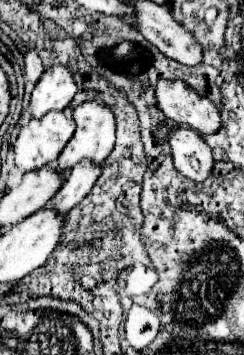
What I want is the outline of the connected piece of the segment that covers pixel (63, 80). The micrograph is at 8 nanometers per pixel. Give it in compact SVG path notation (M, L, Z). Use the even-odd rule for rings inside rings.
M64 66L48 68L42 78L38 80L32 96L30 96L30 110L32 118L42 118L52 110L64 110L72 102L76 94L76 82L72 72Z

